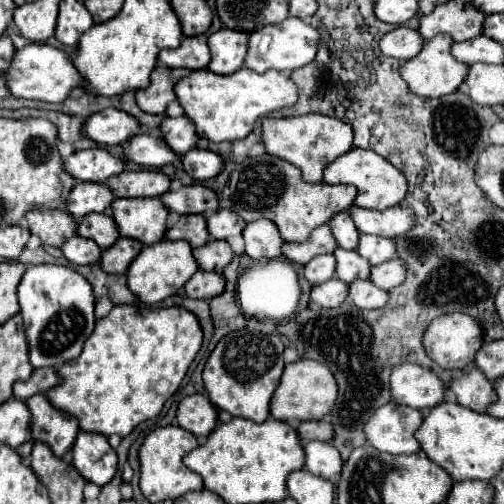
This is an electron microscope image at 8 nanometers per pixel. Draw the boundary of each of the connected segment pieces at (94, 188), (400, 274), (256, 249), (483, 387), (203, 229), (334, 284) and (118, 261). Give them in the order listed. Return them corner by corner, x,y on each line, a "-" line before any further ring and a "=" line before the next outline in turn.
77,182
67,198
67,210
73,214
73,218
83,218
91,212
105,212
111,208
111,202
115,200
115,194
107,184
95,184
95,182
=
395,258
391,262
383,262
379,266
371,268
371,282
375,282
383,290
391,290
395,286
401,286
407,278
407,264
401,258
=
255,220
245,226
243,230
245,238
245,254
253,260
273,260
283,256
283,236
279,234
279,228
271,224
269,220
=
473,368
471,372
465,372
459,380
451,382
451,390
455,390
459,404
475,412
485,412
487,406
497,400
493,384
485,378
485,374
479,368
=
173,214
169,220
167,238
169,240
187,240
187,242
191,242
193,248
205,246
211,240
209,230
207,230
207,220
201,214
189,214
189,216
=
331,278
319,286
315,286
311,290
311,302
323,306
323,308
339,308
349,292
349,284
339,280
339,278
=
119,238
111,248
101,254
101,268
109,274
127,274
131,262
141,250
141,242
135,242
133,238

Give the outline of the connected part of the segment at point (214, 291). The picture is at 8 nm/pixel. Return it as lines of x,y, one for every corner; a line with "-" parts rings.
199,270
185,286
185,294
189,298
199,298
199,300
211,300
219,294
225,292
227,280
219,272
203,272

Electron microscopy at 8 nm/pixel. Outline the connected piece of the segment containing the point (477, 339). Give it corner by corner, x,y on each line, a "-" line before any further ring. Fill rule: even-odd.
463,312
443,314
427,326
425,336
423,336
423,344
427,346
427,356
431,360
435,360
441,368
463,370
475,360
475,354
483,344
483,330
475,318
471,318

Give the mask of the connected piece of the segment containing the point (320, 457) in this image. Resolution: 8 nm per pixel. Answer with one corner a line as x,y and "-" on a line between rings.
309,442
305,444
305,468
321,478
335,478
339,476
341,468
343,468
343,460
339,450
335,450
335,446
327,444
327,442

